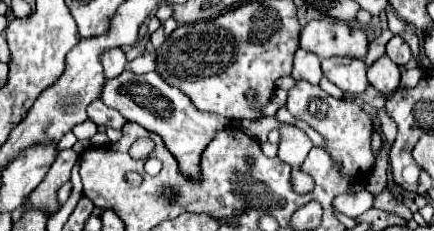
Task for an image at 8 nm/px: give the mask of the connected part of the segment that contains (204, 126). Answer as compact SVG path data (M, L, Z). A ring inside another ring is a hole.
M124 71L122 75L106 81L100 93L100 99L108 107L122 113L122 117L126 117L128 121L140 123L142 127L158 133L164 139L166 147L172 151L172 155L178 159L180 173L192 183L200 181L198 175L202 173L200 171L202 149L210 143L210 139L218 129L224 129L230 125L230 121L226 121L224 117L198 111L194 103L178 87L170 87L156 71L144 73L144 75Z

